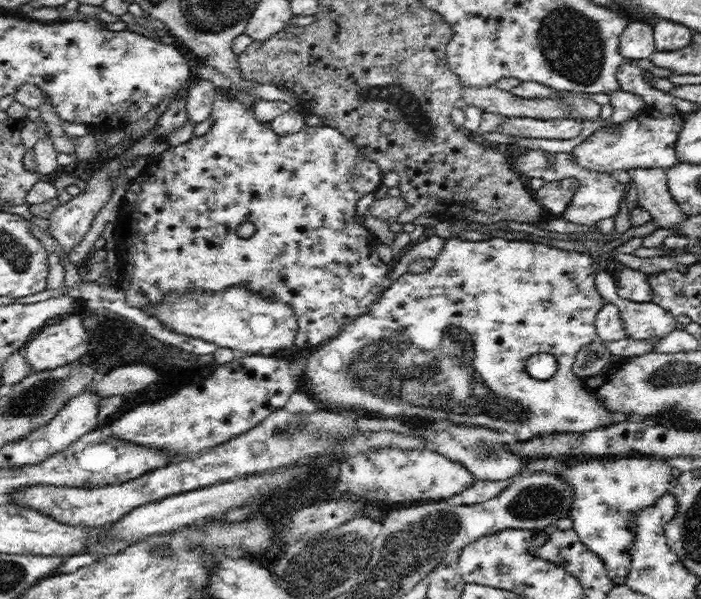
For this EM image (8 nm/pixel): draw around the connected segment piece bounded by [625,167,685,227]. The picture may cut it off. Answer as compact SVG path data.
M636 167L625 171L636 188L637 206L647 210L653 220L670 227L685 219L668 192L664 169Z

